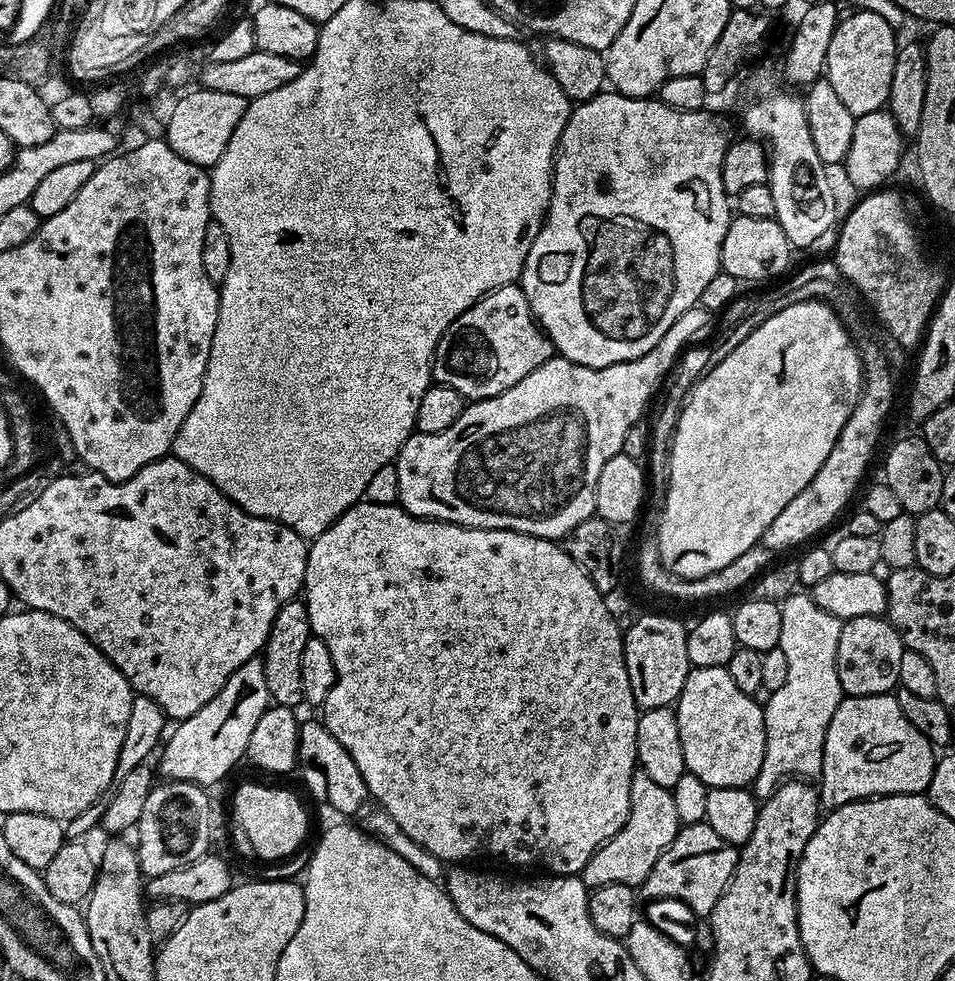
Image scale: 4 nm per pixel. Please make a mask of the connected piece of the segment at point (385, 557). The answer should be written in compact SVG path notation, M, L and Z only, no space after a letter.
M361 502L353 508L347 508L340 517L329 526L320 536L315 537L308 544L308 561L304 575L302 599L312 627L312 635L317 636L326 647L330 649L330 658L334 658L336 681L325 698L322 705L322 723L346 746L346 754L354 758L354 766L362 774L368 787L368 795L373 801L380 800L379 806L390 818L410 836L424 847L437 861L452 860L448 862L472 862L475 856L493 856L496 860L505 860L508 864L537 864L544 868L545 873L554 876L574 876L583 873L586 862L597 850L606 843L626 822L630 814L630 782L633 772L637 771L636 762L636 735L638 734L638 718L640 712L634 702L634 694L630 690L630 678L626 674L624 661L624 638L622 631L615 624L609 610L606 610L605 593L599 592L594 582L570 558L559 543L543 540L537 536L528 536L524 532L506 532L503 530L466 530L461 524L448 524L445 520L425 520L423 516L411 516L408 511L394 504L370 504Z

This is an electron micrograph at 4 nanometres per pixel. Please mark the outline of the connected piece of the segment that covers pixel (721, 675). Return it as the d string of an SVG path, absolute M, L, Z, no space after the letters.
M689 667L684 689L674 705L678 718L678 738L682 738L685 769L702 778L708 789L748 788L755 781L758 770L762 770L762 758L766 746L764 709L759 703L756 705L756 702L753 697L742 694L738 686L734 686L727 667Z

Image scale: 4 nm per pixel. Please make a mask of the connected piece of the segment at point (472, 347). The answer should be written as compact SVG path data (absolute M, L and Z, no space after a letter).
M519 283L507 284L494 289L493 292L487 292L445 330L432 359L432 378L435 383L458 390L458 394L462 394L465 401L475 402L510 390L510 386L522 382L526 374L538 370L538 366L553 359L553 356L552 342L533 318L530 306L526 302L526 294Z

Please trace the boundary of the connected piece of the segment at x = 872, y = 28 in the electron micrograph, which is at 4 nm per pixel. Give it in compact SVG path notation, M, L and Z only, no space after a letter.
M856 10L852 14L853 16L845 15L837 23L834 38L830 38L830 54L826 54L826 78L830 82L830 86L834 86L838 98L842 98L846 110L850 110L850 114L858 117L862 114L879 112L888 103L890 78L894 78L894 58L898 47L898 39L896 40L898 32L876 13Z

